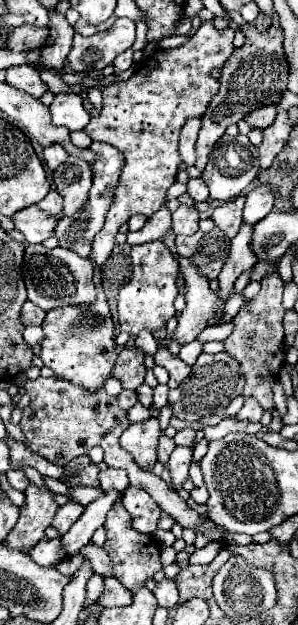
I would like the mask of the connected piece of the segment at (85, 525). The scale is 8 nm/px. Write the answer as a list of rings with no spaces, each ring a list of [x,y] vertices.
[[[109,491],[103,497],[95,499],[93,503],[89,503],[83,511],[83,515],[75,521],[75,525],[65,533],[65,537],[61,537],[61,547],[65,551],[67,557],[79,553],[79,549],[83,545],[87,545],[93,537],[93,533],[105,523],[105,515],[107,511],[113,507],[113,503],[121,497],[121,493],[117,491]]]

